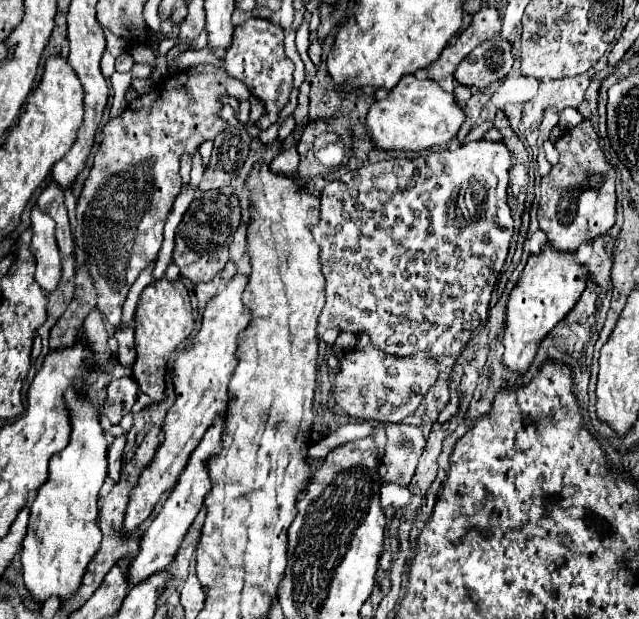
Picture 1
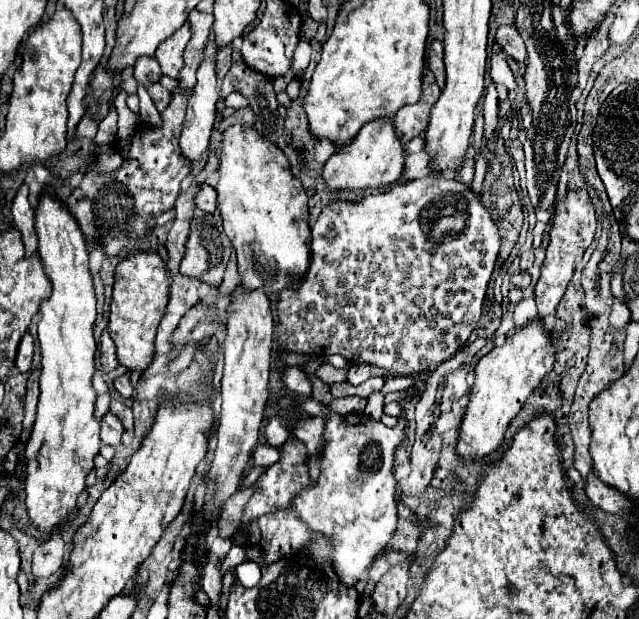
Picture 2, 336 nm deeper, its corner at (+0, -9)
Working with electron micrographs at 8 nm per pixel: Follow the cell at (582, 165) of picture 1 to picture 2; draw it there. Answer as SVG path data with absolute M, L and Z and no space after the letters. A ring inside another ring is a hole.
M587 190L567 192L563 200L555 202L551 222L553 222L553 228L549 232L547 258L545 258L543 268L541 268L541 278L535 284L535 300L537 300L537 318L539 320L543 320L555 312L555 308L557 308L559 300L563 298L565 288L573 276L575 260L579 256L583 256L587 246L593 242L597 220L595 220L595 208L593 208L593 202L591 202Z

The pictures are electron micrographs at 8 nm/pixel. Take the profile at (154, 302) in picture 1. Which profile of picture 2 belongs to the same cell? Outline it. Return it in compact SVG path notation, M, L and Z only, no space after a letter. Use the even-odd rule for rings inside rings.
M135 252L115 268L113 300L107 330L115 342L119 364L127 370L143 372L153 360L153 340L169 298L169 272L157 252Z

